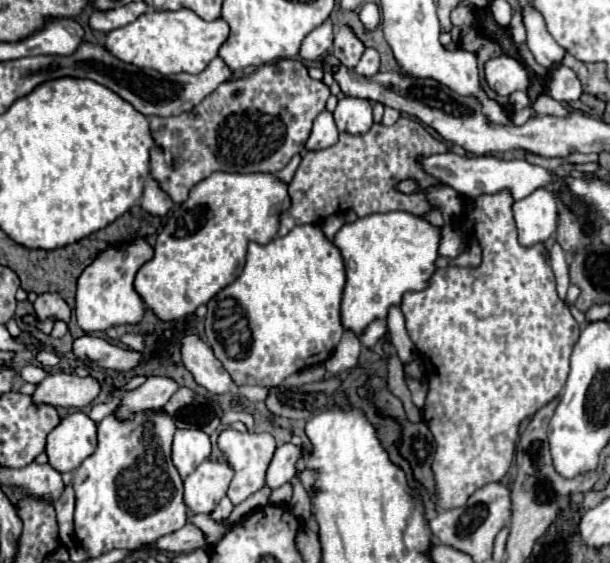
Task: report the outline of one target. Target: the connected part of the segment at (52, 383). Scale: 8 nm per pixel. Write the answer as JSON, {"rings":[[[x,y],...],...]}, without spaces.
{"rings":[[[48,374],[32,394],[36,404],[64,406],[64,408],[84,408],[100,394],[100,382],[94,376],[78,374]]]}

